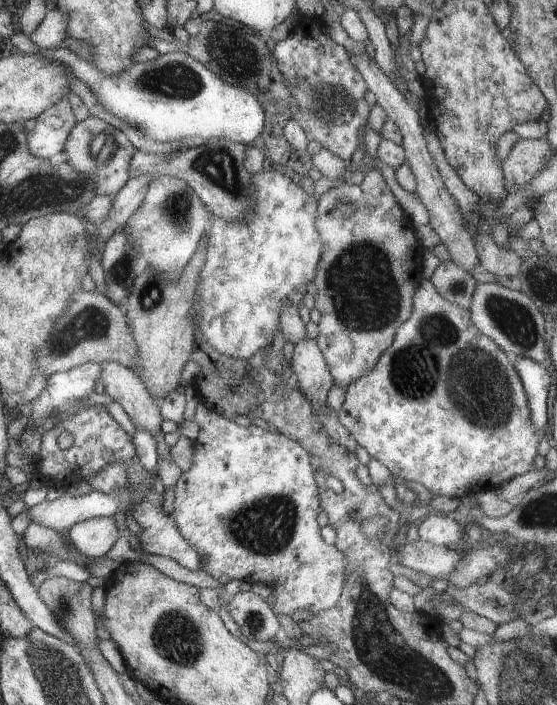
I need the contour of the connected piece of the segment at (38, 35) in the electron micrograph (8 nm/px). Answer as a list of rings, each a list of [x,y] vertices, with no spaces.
[[[55,6],[45,13],[37,28],[28,32],[26,36],[37,47],[57,48],[66,36],[67,23],[68,14]]]

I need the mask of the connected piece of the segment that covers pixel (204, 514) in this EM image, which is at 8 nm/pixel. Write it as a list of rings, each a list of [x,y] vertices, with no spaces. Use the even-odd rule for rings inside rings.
[[[201,400],[198,401],[193,421],[198,424],[197,436],[192,441],[193,456],[191,466],[180,472],[176,478],[173,498],[173,517],[177,530],[182,537],[196,550],[201,560],[201,570],[211,575],[212,578],[221,584],[233,579],[241,579],[250,584],[261,583],[272,588],[275,602],[272,605],[272,611],[277,615],[291,615],[298,608],[309,609],[314,614],[331,608],[339,598],[343,583],[345,565],[348,563],[347,557],[336,548],[328,545],[319,536],[320,526],[316,518],[320,511],[320,500],[318,499],[318,486],[314,481],[314,476],[310,467],[310,458],[305,450],[297,441],[287,438],[276,431],[270,432],[259,423],[254,423],[249,427],[237,425],[234,421],[225,420],[219,413],[211,408],[207,409]]]

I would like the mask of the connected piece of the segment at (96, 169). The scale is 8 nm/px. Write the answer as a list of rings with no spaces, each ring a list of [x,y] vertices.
[[[89,115],[76,122],[65,139],[62,152],[66,152],[67,162],[78,172],[85,175],[93,184],[96,195],[108,195],[116,192],[129,179],[128,168],[136,148],[127,140],[122,130]]]

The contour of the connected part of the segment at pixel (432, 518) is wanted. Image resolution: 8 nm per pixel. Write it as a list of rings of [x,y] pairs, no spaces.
[[[431,512],[417,526],[418,538],[434,545],[447,548],[458,547],[463,539],[463,528],[457,524],[453,515],[441,515]]]

